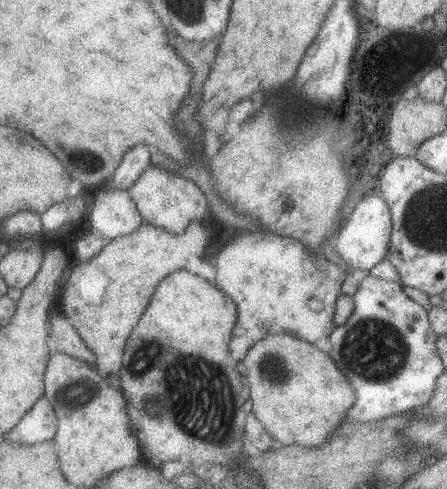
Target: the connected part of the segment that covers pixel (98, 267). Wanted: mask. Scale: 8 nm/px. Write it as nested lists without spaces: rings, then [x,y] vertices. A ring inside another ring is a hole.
[[[197,219],[186,228],[184,233],[172,233],[167,229],[144,222],[135,232],[127,236],[114,238],[105,245],[99,256],[86,263],[76,262],[68,271],[61,290],[61,304],[66,316],[75,325],[79,334],[87,340],[89,348],[94,350],[98,361],[95,366],[108,380],[110,385],[119,385],[122,380],[124,352],[131,334],[138,326],[143,314],[150,306],[159,283],[171,273],[183,270],[192,256],[205,256],[211,246],[213,230],[208,224]]]

